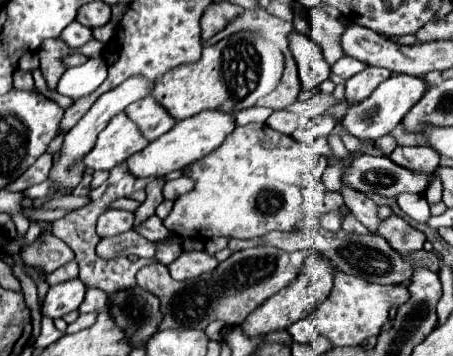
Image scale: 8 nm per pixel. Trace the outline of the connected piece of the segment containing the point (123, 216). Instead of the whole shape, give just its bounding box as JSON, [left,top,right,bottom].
[97,210,135,238]

